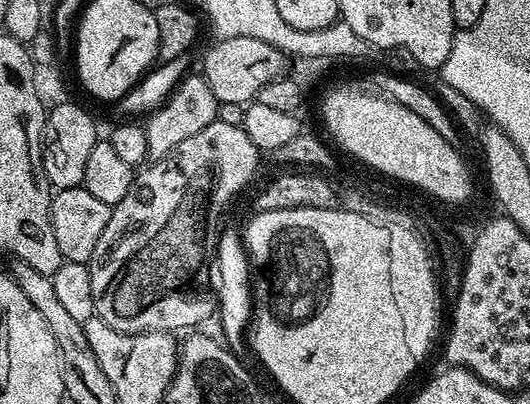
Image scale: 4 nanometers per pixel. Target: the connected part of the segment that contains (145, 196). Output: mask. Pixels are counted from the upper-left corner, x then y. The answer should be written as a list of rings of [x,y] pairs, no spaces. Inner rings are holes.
[[[210,123],[193,137],[181,141],[165,159],[144,166],[134,176],[129,193],[111,208],[109,225],[93,249],[91,284],[95,315],[122,335],[146,331],[179,333],[182,327],[195,329],[217,311],[213,290],[213,256],[221,232],[219,218],[231,198],[250,181],[259,167],[261,152],[249,141],[242,126]]]

